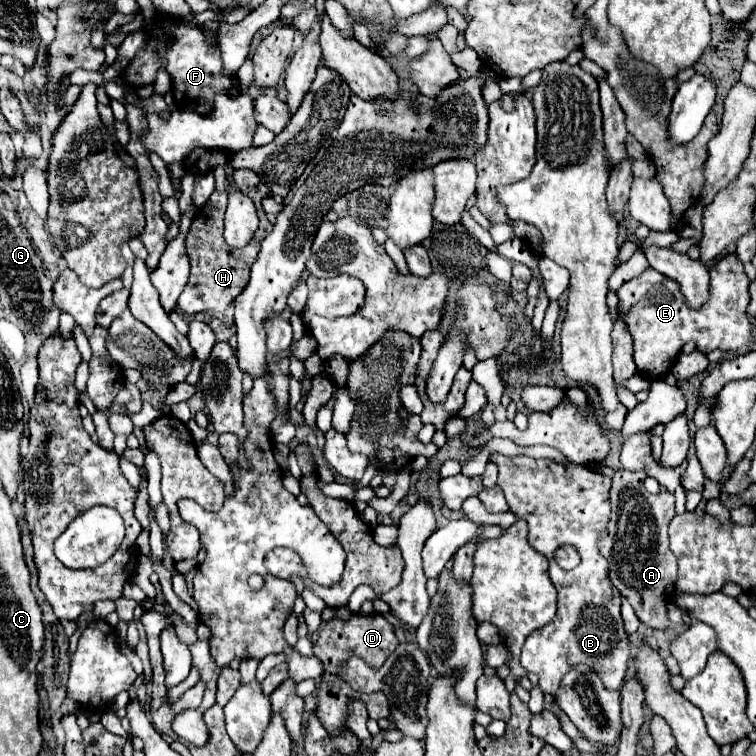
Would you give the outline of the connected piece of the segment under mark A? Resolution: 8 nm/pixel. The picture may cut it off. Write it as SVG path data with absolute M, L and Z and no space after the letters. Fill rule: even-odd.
M620 470L612 478L610 522L598 538L600 554L610 562L610 580L632 604L636 616L648 628L668 628L666 606L676 584L676 558L668 548L668 524L674 518L674 496L670 492L650 494L644 488L646 470Z

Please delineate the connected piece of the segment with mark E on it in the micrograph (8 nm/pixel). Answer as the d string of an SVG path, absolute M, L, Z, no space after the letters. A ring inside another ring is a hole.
M736 252L722 256L710 268L710 274L710 298L700 310L688 308L676 282L656 272L654 268L646 268L640 276L622 284L622 288L618 290L618 310L634 336L634 362L640 374L656 378L666 376L682 346L690 340L696 342L698 350L706 354L716 348L728 352L748 344L750 322L746 318L746 308L750 302L750 280L744 274L742 262L736 258Z

